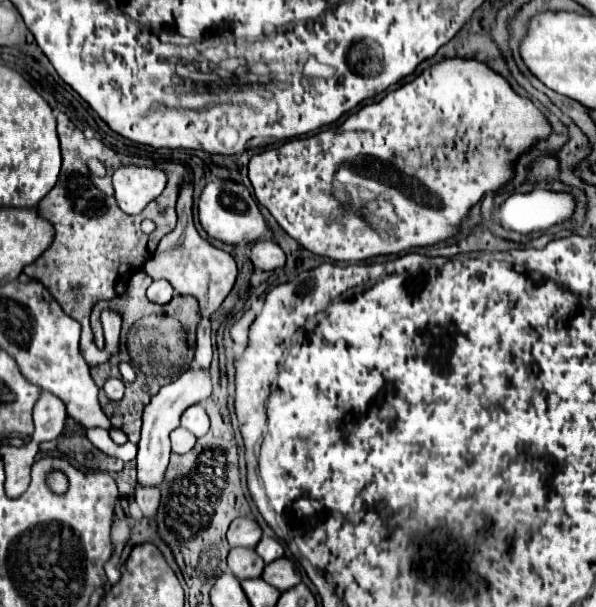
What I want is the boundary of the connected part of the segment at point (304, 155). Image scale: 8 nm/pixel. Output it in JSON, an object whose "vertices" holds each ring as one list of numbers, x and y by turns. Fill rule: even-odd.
{"vertices":[[444,58,428,66,412,82,388,92,380,102,362,106,356,114,348,116,344,124,252,156,248,178,256,200,266,206,286,234,306,250,332,260,358,262,374,256,400,254,410,248,434,246,456,236,470,208,482,200,486,192,496,192,506,186,514,174,514,162,538,142,548,140,550,134,552,126,548,118,528,98,518,96,502,74,476,58],[362,180,384,184,388,186,386,190,392,192,390,204,400,212,400,238,360,240,358,220,338,222,340,216,344,216,344,208,334,196,334,184,360,184]]}

